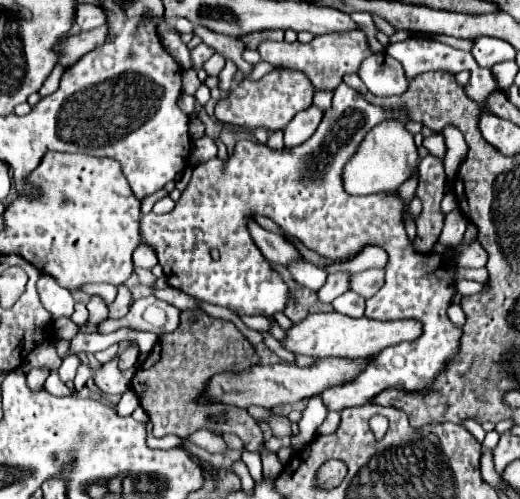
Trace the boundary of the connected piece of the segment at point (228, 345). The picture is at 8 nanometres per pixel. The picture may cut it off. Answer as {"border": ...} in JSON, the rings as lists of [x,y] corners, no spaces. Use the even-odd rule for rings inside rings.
{"border":[[[186,309],[180,313],[180,325],[168,335],[160,335],[154,349],[148,353],[138,373],[132,379],[132,389],[140,397],[140,405],[154,423],[154,437],[164,437],[168,433],[186,439],[194,431],[206,429],[212,433],[234,433],[238,435],[248,451],[258,451],[264,465],[264,477],[278,477],[284,469],[278,455],[264,447],[262,431],[258,423],[248,415],[246,409],[232,405],[200,405],[198,397],[204,393],[208,381],[222,371],[240,373],[258,365],[252,343],[240,333],[240,329],[226,319],[214,319],[200,309]],[[216,361],[228,361],[218,363]]]}

